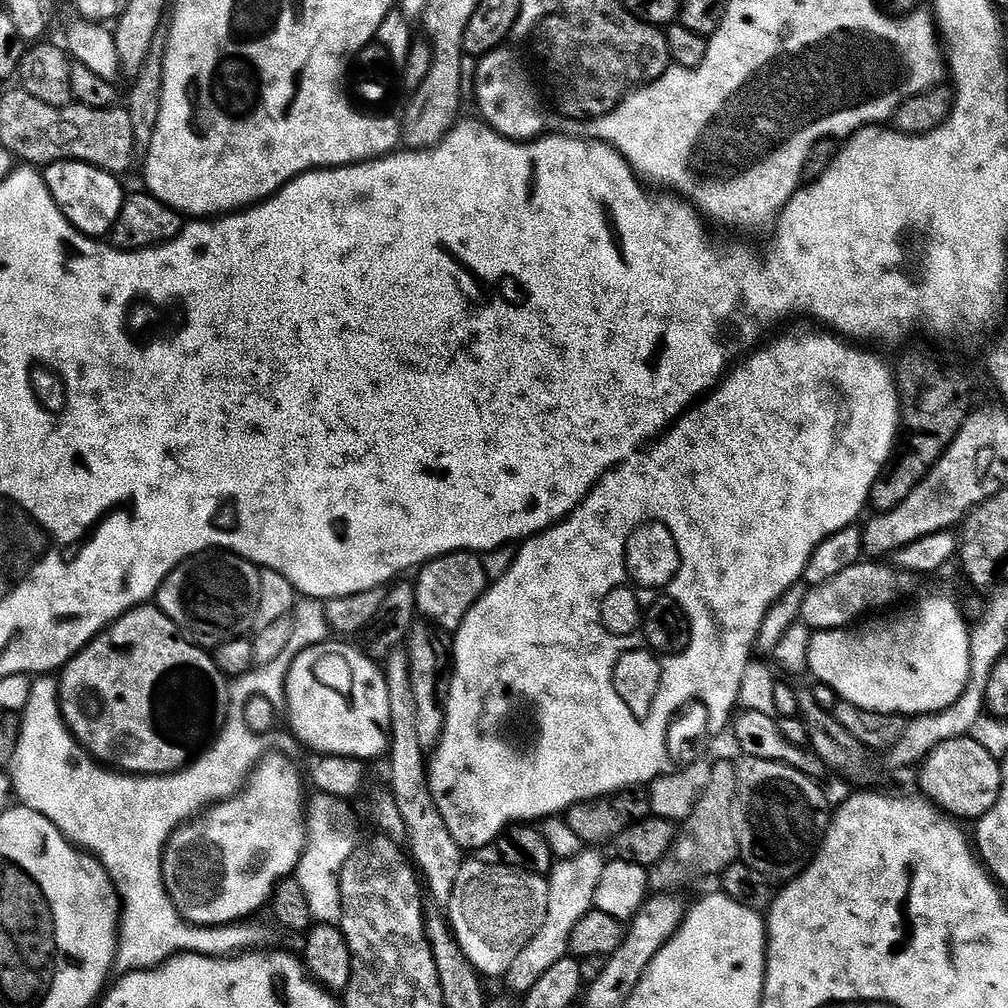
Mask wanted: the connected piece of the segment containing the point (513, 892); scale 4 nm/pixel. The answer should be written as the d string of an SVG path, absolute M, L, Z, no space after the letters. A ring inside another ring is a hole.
M472 859L465 862L457 881L454 882L452 897L446 904L446 915L451 923L452 931L456 934L456 940L460 943L461 950L484 978L507 977L510 966L514 966L514 958L518 958L518 954L526 950L534 934L542 930L542 922L546 922L550 902L548 882L543 875L521 870L503 862L495 863L483 864L480 860Z

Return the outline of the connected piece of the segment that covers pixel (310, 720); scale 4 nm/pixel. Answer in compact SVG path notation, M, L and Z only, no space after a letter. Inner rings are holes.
M325 642L322 644L314 644L310 648L299 652L291 661L292 669L288 672L288 708L292 711L292 728L296 731L296 736L305 744L313 753L327 754L329 756L346 756L356 760L372 762L380 755L387 753L390 748L390 733L392 730L392 719L390 718L390 694L388 693L388 683L384 677L381 665L377 663L373 657L359 647L351 648L351 643L340 642L344 644L332 644L333 642Z

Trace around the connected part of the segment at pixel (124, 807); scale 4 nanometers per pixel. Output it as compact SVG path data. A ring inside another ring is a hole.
M52 678L37 679L30 693L30 700L20 716L20 741L16 747L16 759L10 779L15 795L23 807L32 808L47 820L52 820L73 844L87 850L107 868L122 901L115 971L120 974L146 972L181 954L232 958L237 954L259 949L264 940L262 925L252 924L253 922L223 926L191 924L181 915L166 880L164 884L166 849L177 829L187 825L197 815L192 811L192 772L186 768L173 772L176 780L170 780L167 776L125 774L97 762L90 755L89 749L75 739L79 740L68 727L59 683Z

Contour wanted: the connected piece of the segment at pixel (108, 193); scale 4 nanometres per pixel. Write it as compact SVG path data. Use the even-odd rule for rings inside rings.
M59 160L43 169L44 181L50 186L50 194L66 214L66 218L80 232L93 238L104 238L118 222L118 214L126 199L126 191L120 185L121 177L81 160Z

